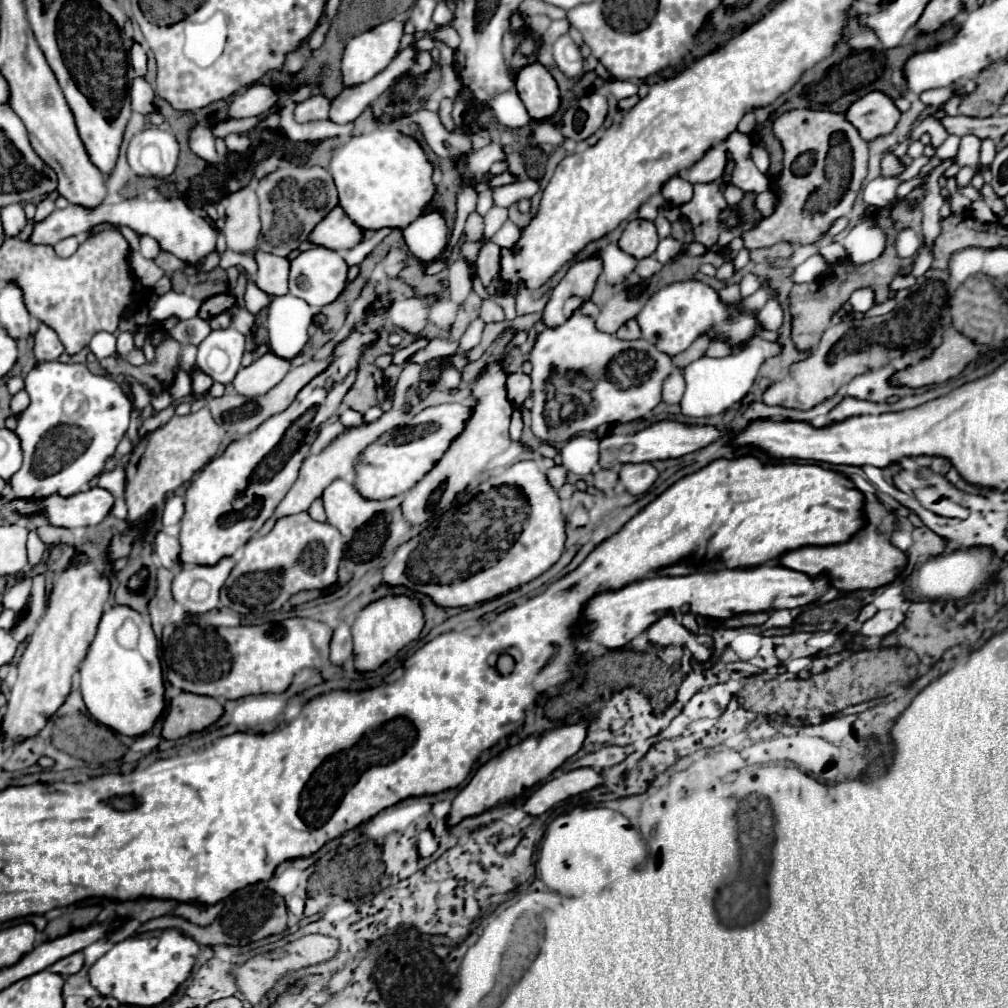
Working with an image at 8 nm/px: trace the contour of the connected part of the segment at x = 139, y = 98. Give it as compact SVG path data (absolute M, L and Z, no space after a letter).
M136 77L132 81L130 97L132 97L132 109L134 111L138 111L142 115L148 115L154 111L154 91L142 77Z

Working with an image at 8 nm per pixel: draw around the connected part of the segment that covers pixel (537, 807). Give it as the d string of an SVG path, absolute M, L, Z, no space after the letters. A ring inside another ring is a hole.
M592 769L568 771L560 777L554 777L550 781L542 783L540 787L536 787L536 791L532 791L532 795L522 805L522 809L524 809L524 813L538 817L544 811L548 811L552 805L556 805L558 801L564 801L582 791L588 791L588 789L596 787L600 781L602 781L600 773L596 773Z

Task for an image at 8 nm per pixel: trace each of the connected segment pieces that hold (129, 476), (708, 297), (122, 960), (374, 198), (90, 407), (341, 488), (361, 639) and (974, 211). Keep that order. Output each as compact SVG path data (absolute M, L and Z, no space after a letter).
M204 407L196 413L174 415L166 425L150 431L134 447L130 461L126 463L126 491L124 501L128 505L128 521L136 523L150 507L158 507L166 501L166 495L194 477L206 463L214 459L222 443L224 429L214 421L212 413Z
M698 279L678 281L662 287L648 299L636 321L642 329L642 339L670 357L688 349L700 335L720 339L730 347L742 347L760 331L760 321L754 313L746 313L734 305L724 303L716 289Z
M178 929L146 931L116 943L90 967L90 983L104 997L114 997L126 1005L154 1007L168 999L192 971L200 945Z
M388 127L348 137L332 151L328 171L338 187L340 207L362 231L408 227L424 213L436 191L432 183L434 165L424 147L414 137Z
M38 361L24 379L30 395L30 405L20 413L16 435L22 441L24 463L22 469L12 475L10 485L14 499L46 499L50 495L70 497L80 493L96 475L102 473L108 457L116 453L116 445L126 435L130 425L130 401L122 393L120 385L108 377L98 377L88 371L84 363L60 363Z
M332 481L322 493L324 509L328 515L328 523L334 525L342 535L352 537L354 531L364 525L374 513L392 509L400 503L400 497L388 499L384 503L366 501L348 481Z
M388 595L368 603L356 617L352 627L354 661L358 671L374 671L384 661L394 657L404 645L414 641L424 627L422 603L408 595Z
M974 201L974 203L970 205L970 215L972 215L976 221L982 221L982 223L994 223L994 221L998 221L996 213L990 211L990 207L986 207L984 201Z

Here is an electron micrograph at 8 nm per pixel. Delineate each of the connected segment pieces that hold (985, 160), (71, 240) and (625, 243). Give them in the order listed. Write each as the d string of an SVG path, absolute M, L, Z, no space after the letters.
M984 139L982 141L982 151L980 151L980 163L982 165L990 165L994 161L996 155L996 145L992 139Z
M68 237L68 239L62 239L54 245L54 251L58 257L70 257L80 245L80 237Z
M634 219L626 225L626 229L618 241L618 247L624 253L632 255L634 259L644 259L656 251L658 241L660 241L660 237L658 237L652 221Z

